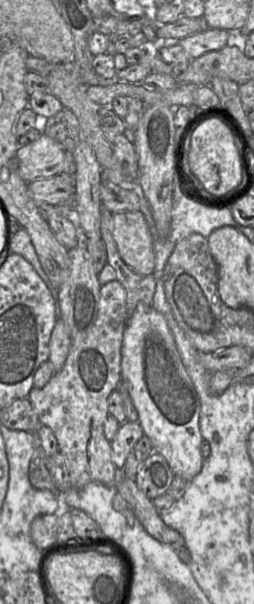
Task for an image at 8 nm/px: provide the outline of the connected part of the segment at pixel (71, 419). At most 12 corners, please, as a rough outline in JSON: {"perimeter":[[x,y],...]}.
{"perimeter":[[126,291],[98,314],[62,369],[28,395],[56,436],[72,488],[113,485],[104,435],[122,381]]}

